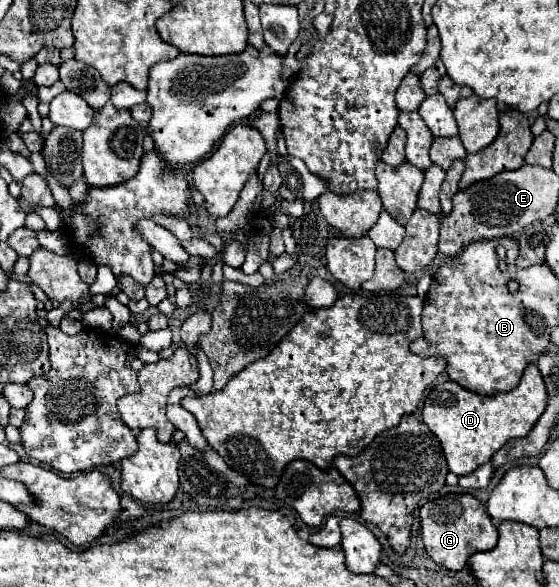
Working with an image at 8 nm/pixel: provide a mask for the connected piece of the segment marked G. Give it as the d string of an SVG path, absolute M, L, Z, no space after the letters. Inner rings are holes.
M449 493L427 501L421 507L421 537L429 557L449 571L459 571L467 559L479 551L491 551L497 545L497 527L487 517L485 505L469 493Z

